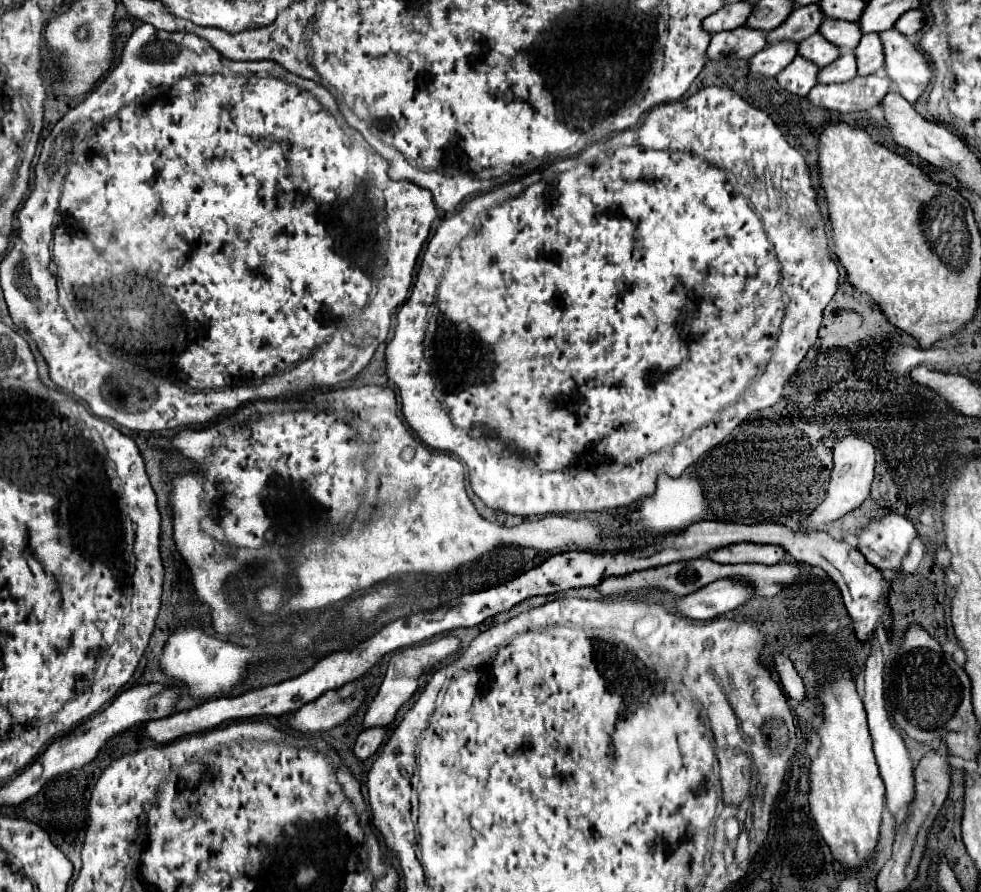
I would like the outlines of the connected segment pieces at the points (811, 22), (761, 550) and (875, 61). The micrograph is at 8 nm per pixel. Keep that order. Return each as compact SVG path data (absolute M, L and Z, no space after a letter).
M809 4L809 6L797 6L791 12L791 18L779 26L777 30L767 32L767 42L775 42L775 40L795 40L801 42L805 38L809 38L811 34L815 34L821 26L821 22L825 20L819 4Z
M739 542L739 544L729 544L717 550L711 550L707 556L713 562L719 564L741 564L741 562L755 562L755 564L777 564L785 560L785 552L779 546L771 544L749 544L749 542Z
M863 34L859 46L855 48L855 58L857 58L857 74L881 72L885 64L885 54L879 34Z

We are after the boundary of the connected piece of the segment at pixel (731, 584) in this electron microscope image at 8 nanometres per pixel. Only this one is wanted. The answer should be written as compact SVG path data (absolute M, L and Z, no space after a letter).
M717 580L675 600L675 610L691 620L715 620L745 604L753 594L737 580Z

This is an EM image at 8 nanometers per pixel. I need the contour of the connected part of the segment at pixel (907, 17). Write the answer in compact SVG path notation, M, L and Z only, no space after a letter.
M909 10L905 12L899 22L895 24L895 28L905 34L905 36L913 36L917 34L921 28L925 26L925 12L923 10Z

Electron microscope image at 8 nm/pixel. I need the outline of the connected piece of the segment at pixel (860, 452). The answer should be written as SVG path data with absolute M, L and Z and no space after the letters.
M855 434L835 440L833 462L835 462L835 468L831 472L827 498L809 516L805 530L819 528L821 524L827 524L831 520L845 516L847 512L857 508L869 496L869 488L871 488L871 482L873 482L873 468L875 468L875 448L873 448L871 442L867 442L863 436L855 436Z

